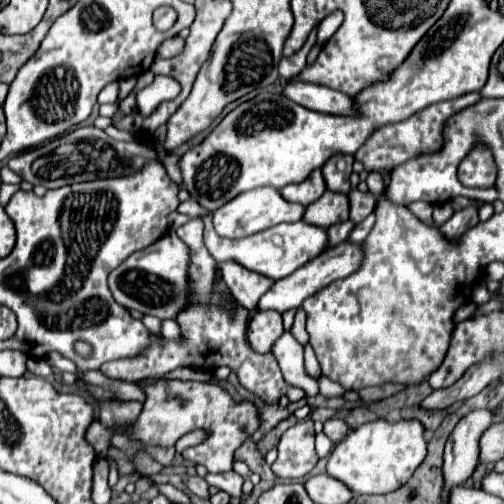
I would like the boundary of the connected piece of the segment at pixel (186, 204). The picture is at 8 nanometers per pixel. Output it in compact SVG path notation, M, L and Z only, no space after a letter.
M193 199L179 203L177 211L179 211L179 213L185 213L185 215L189 215L189 217L197 217L197 215L203 215L203 213L205 213L205 211L199 207L199 203L193 203Z

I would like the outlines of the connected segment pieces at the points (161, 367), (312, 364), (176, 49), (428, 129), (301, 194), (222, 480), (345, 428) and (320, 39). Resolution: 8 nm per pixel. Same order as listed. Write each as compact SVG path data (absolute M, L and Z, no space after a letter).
M197 219L197 221L185 223L183 227L177 229L177 237L189 247L189 273L187 273L189 299L187 299L187 305L175 315L175 321L179 323L179 329L181 329L181 341L173 341L165 337L157 339L157 335L151 335L147 349L143 349L135 357L107 361L101 365L101 371L113 379L139 381L145 377L161 377L179 367L195 367L203 371L215 371L219 367L229 367L237 375L241 387L245 387L249 393L259 397L265 405L277 403L283 395L289 401L303 399L305 391L289 385L283 379L279 363L273 353L261 355L261 353L255 353L247 345L245 327L247 327L249 311L241 307L239 303L237 307L233 307L233 313L229 313L223 307L223 301L233 303L235 299L225 287L225 281L219 279L219 265L215 263L215 259L207 253L203 245L203 221Z
M309 343L305 345L305 369L307 369L307 373L309 373L311 377L319 377L319 373L321 373L319 363L317 363L317 359L315 359L315 353L313 353L313 347L311 347Z
M173 37L173 39L167 39L165 43L163 43L163 47L159 49L159 57L173 57L173 55L177 55L177 53L181 53L181 47L185 45L185 41L181 39L181 37Z
M469 93L469 95L461 95L461 99L453 99L449 103L435 103L433 107L419 111L417 115L409 117L405 123L393 123L381 131L375 131L371 135L371 139L365 143L365 147L361 147L361 151L357 151L357 161L363 163L365 171L379 171L379 169L393 169L395 165L401 165L409 159L413 159L415 155L421 153L435 153L443 147L443 127L445 121L449 121L449 117L453 117L455 113L459 113L461 109L477 103L481 99L479 93Z
M313 171L313 175L309 175L309 179L305 179L303 183L295 183L295 185L283 187L279 193L285 197L285 201L309 205L309 203L317 201L325 193L325 189L327 187L325 187L321 171Z
M229 471L229 473L221 473L221 475L207 475L205 477L209 485L215 485L217 489L223 489L225 493L229 493L231 497L241 497L241 485L243 485L243 479L235 473L235 471Z
M329 419L323 425L323 433L333 441L339 443L341 439L345 439L345 435L349 433L349 425L343 419Z
M335 11L328 15L318 26L317 43L323 46L337 31L343 22L343 13Z

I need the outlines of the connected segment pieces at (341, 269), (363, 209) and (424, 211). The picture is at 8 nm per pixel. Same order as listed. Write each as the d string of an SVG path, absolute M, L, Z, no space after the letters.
M339 243L337 247L323 251L315 259L311 259L309 263L305 263L303 267L299 267L289 277L283 277L283 279L275 281L273 287L271 287L271 291L265 293L263 299L257 303L257 311L277 311L277 313L285 313L289 309L299 309L307 297L311 297L313 293L317 293L325 285L329 285L329 283L333 283L333 281L337 281L341 277L351 275L359 267L359 261L361 261L361 245Z
M353 189L349 193L349 219L353 223L361 223L369 213L373 213L373 207L375 207L373 193L361 193L359 189Z
M415 203L415 205L409 205L409 209L427 225L435 225L431 213L433 213L433 207L429 203Z

